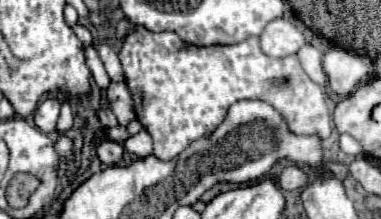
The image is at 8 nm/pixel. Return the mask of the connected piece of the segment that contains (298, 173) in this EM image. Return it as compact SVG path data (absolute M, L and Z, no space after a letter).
M286 167L282 173L280 173L280 177L278 177L278 183L280 183L280 187L282 189L288 189L288 191L292 191L292 189L302 189L304 185L306 185L306 173L300 169L300 167Z

